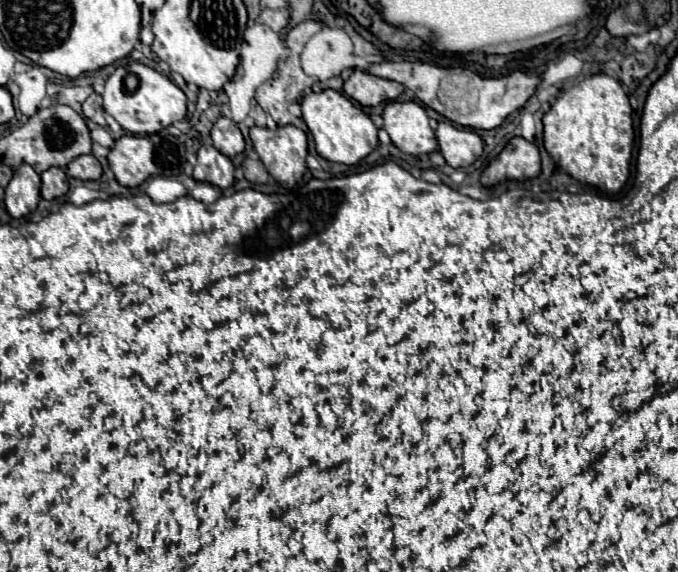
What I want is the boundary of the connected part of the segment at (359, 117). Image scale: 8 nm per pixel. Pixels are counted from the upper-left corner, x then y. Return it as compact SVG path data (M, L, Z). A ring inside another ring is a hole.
M325 88L321 92L309 92L301 98L301 112L303 120L315 140L315 148L321 158L329 162L343 162L343 164L357 164L361 158L365 158L377 144L377 126L371 122L371 118L365 114L361 106L347 100L337 90Z

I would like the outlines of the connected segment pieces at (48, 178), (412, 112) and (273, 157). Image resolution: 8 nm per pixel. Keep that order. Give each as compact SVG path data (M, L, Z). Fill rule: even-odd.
M49 168L41 174L41 196L45 200L55 200L69 190L69 178L61 168Z
M387 102L383 108L383 128L405 154L421 156L437 148L429 116L417 102Z
M253 126L249 136L267 172L283 188L293 188L303 178L307 170L307 134L303 130L297 126L277 126L275 130Z

